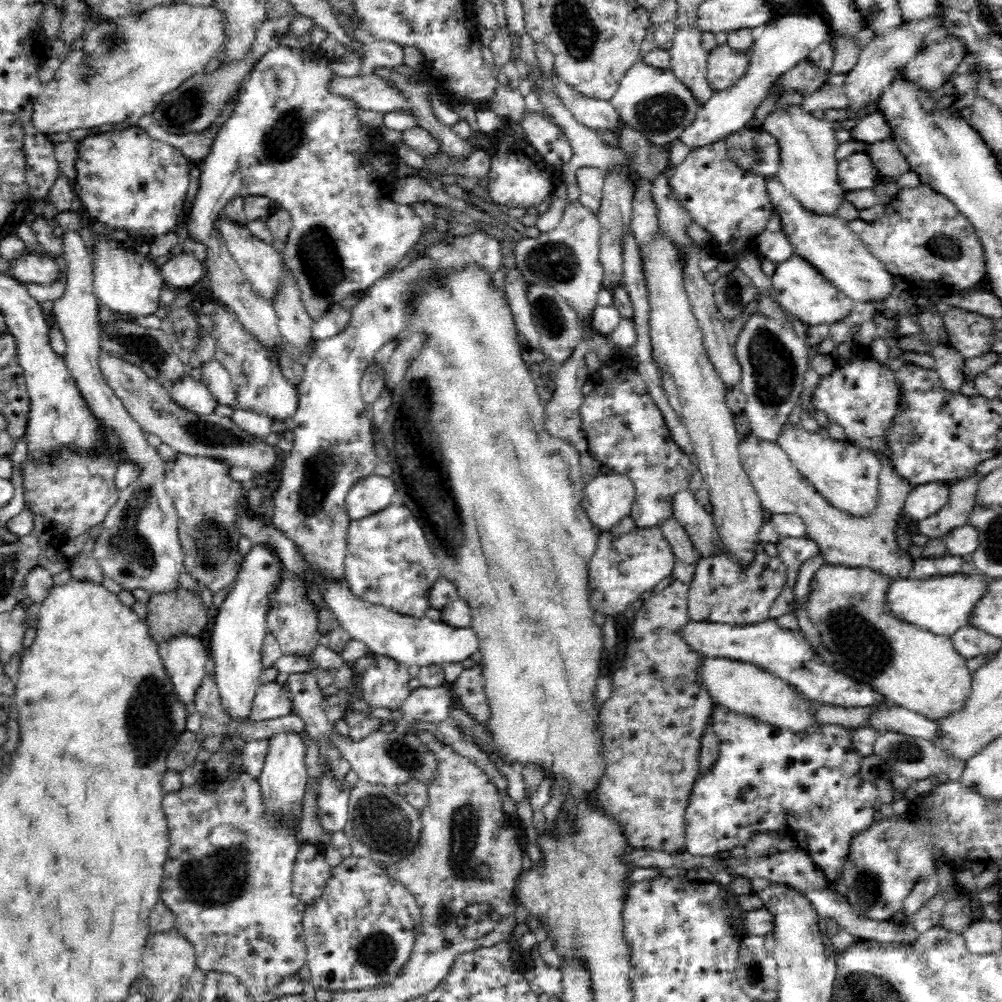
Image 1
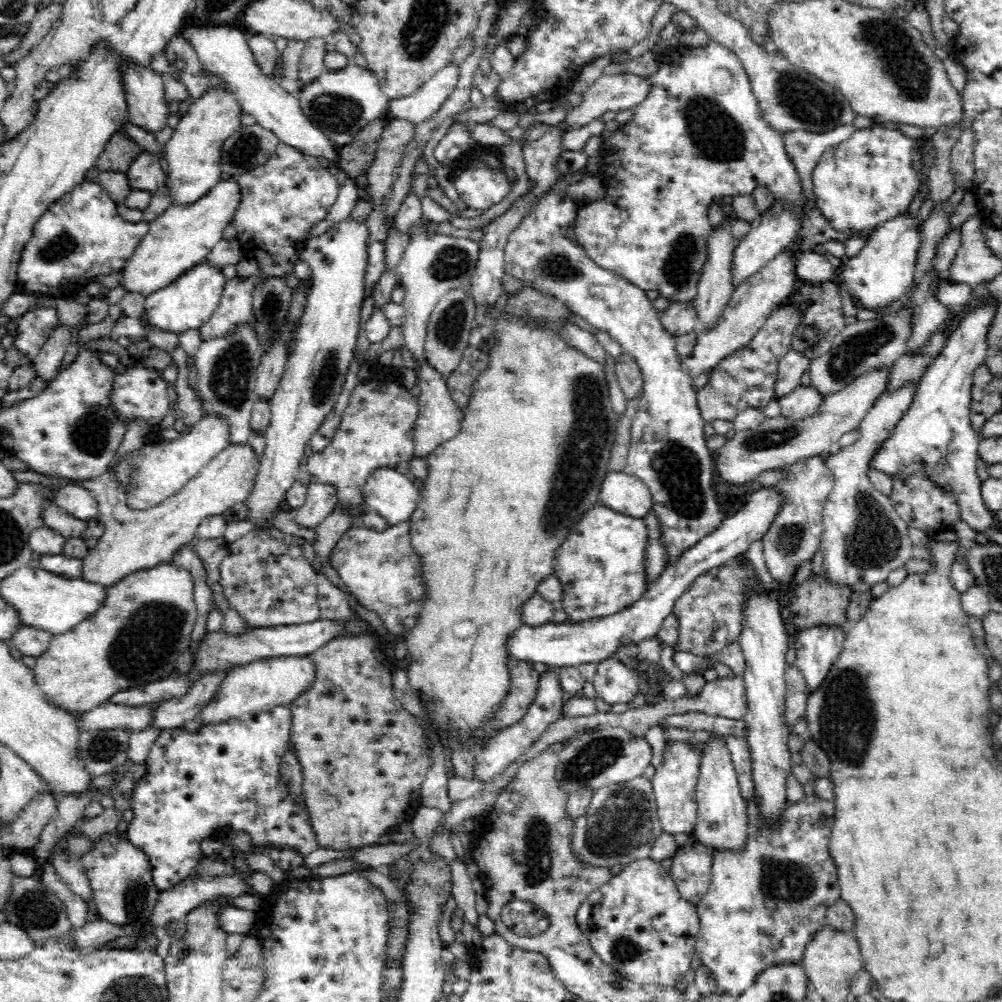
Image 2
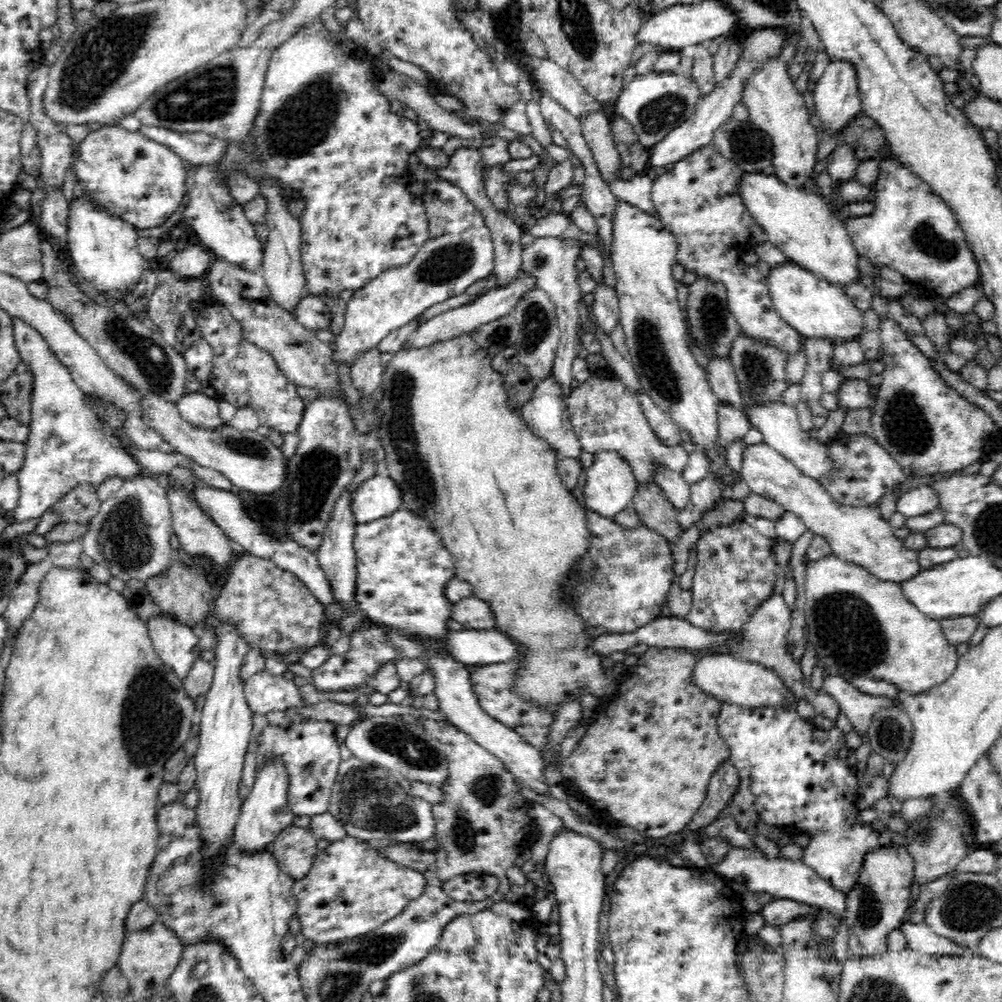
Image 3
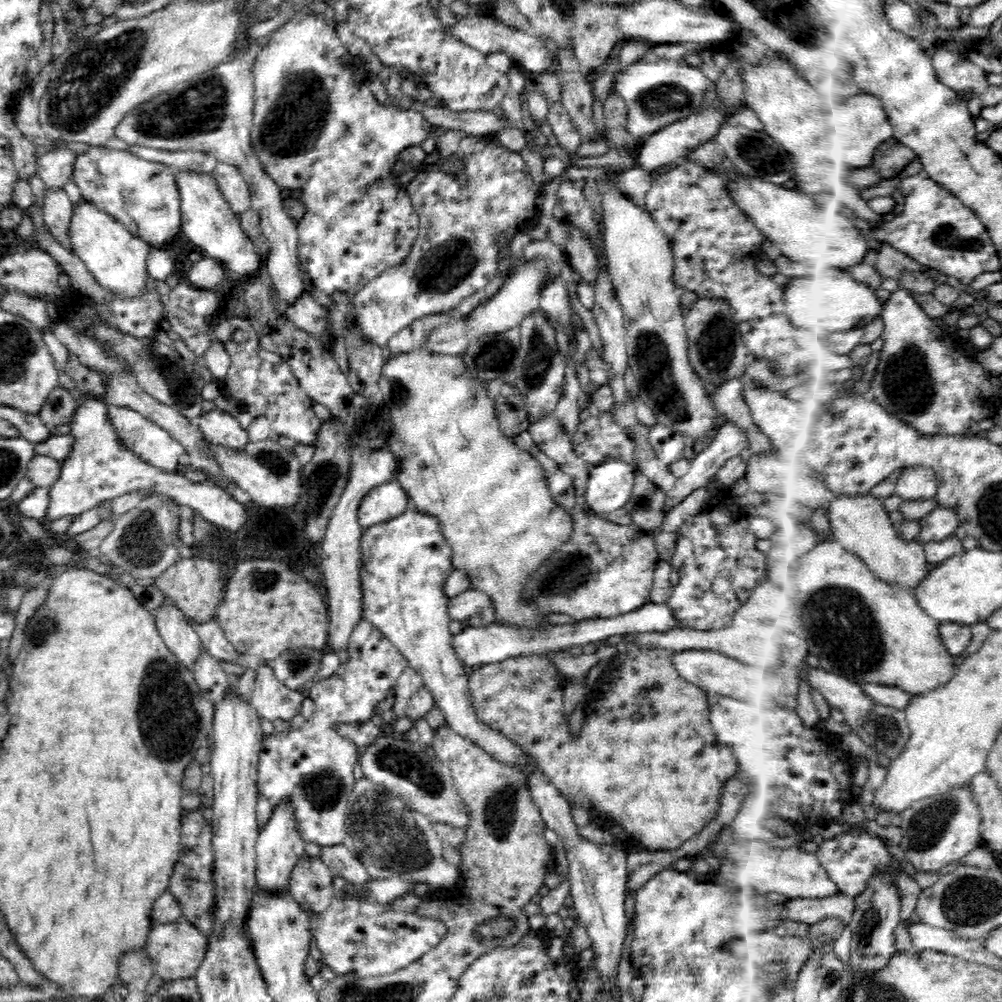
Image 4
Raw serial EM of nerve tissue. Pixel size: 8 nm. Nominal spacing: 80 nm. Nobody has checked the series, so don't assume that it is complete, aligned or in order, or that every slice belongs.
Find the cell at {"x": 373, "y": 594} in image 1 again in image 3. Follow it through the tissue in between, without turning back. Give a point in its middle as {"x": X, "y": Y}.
{"x": 402, "y": 565}

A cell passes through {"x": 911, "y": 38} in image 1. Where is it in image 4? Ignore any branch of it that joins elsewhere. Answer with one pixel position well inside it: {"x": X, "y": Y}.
{"x": 863, "y": 125}

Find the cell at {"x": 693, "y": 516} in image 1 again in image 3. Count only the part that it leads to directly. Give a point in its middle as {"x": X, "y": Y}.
{"x": 675, "y": 488}

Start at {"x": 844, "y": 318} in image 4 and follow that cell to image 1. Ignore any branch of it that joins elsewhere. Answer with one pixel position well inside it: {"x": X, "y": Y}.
{"x": 801, "y": 290}

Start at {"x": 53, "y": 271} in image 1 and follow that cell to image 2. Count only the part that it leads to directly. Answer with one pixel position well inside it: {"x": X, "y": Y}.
{"x": 973, "y": 265}

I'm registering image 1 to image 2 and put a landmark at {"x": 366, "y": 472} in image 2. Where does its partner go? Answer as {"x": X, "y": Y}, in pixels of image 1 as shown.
{"x": 635, "y": 472}

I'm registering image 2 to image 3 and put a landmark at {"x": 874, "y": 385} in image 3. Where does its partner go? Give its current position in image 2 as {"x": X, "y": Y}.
{"x": 123, "y": 382}

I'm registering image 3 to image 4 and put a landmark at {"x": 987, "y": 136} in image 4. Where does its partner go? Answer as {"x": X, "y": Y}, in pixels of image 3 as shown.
{"x": 954, "y": 103}

